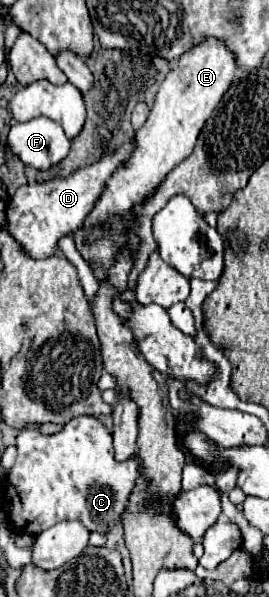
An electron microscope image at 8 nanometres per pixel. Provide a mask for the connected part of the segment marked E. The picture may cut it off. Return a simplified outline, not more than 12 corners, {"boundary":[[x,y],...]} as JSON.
{"boundary":[[206,36],[172,64],[132,158],[84,224],[128,216],[192,154],[238,64]]}

